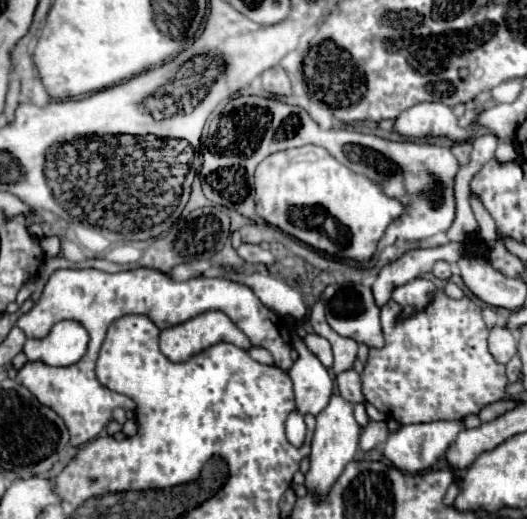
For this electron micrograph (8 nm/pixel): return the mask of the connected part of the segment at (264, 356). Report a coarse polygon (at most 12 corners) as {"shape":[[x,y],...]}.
{"shape":[[251,347],[251,359],[273,365],[271,353],[263,347]]}

